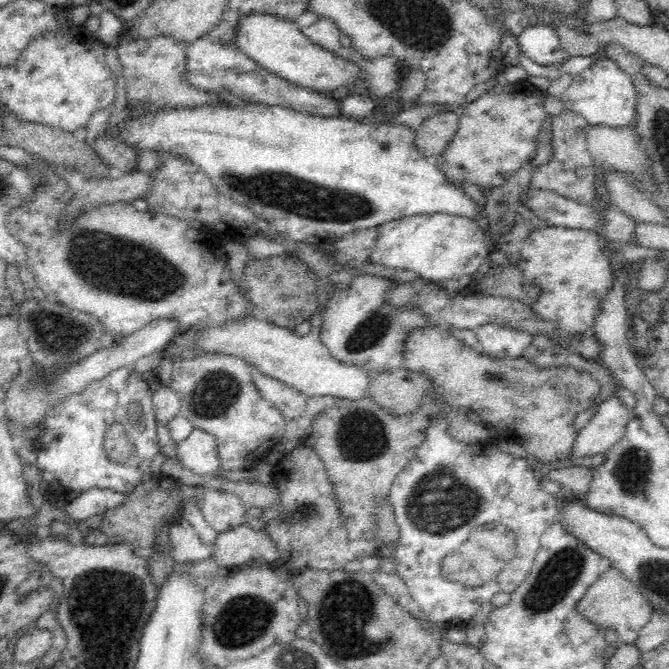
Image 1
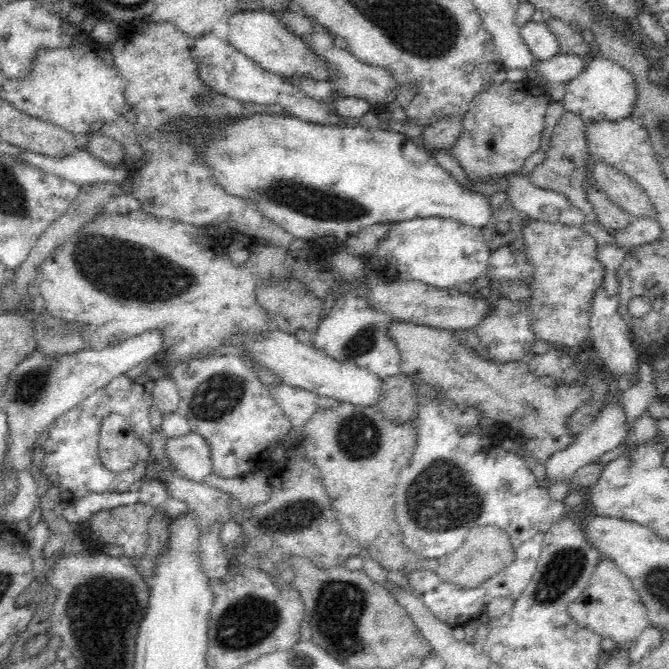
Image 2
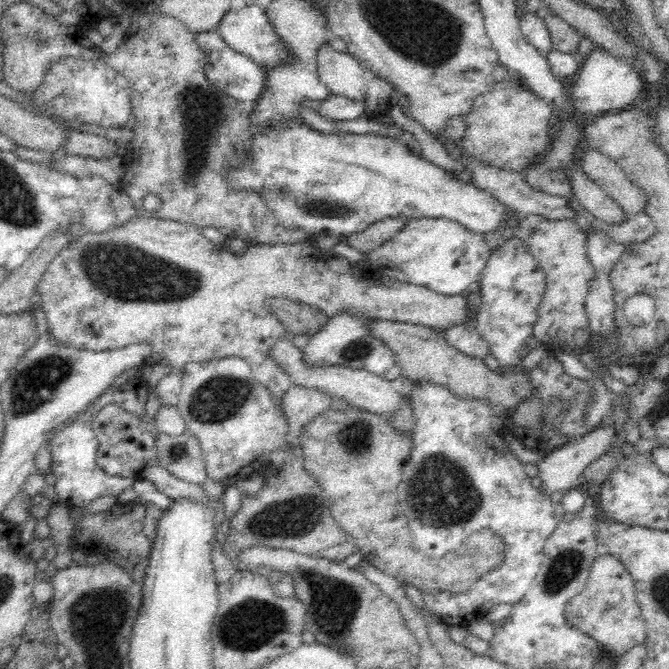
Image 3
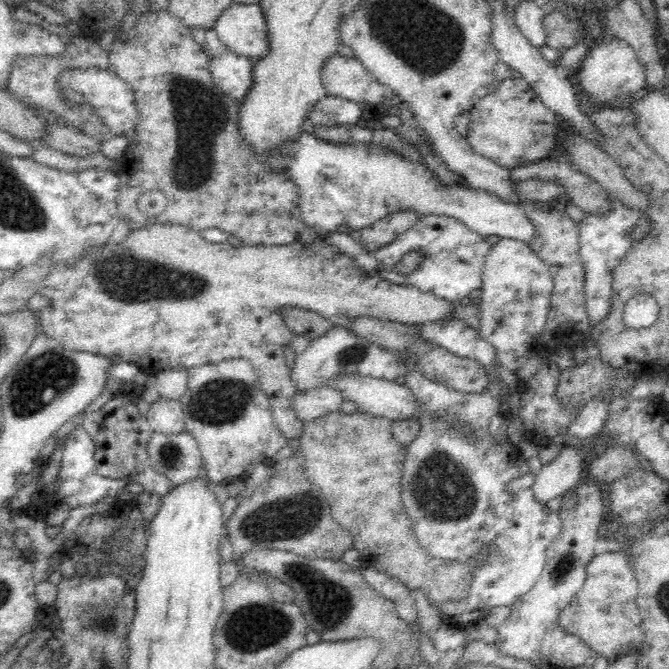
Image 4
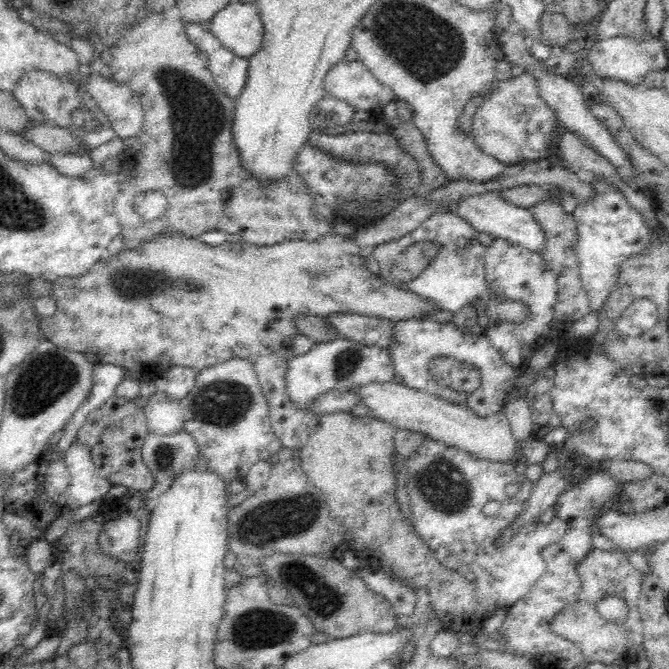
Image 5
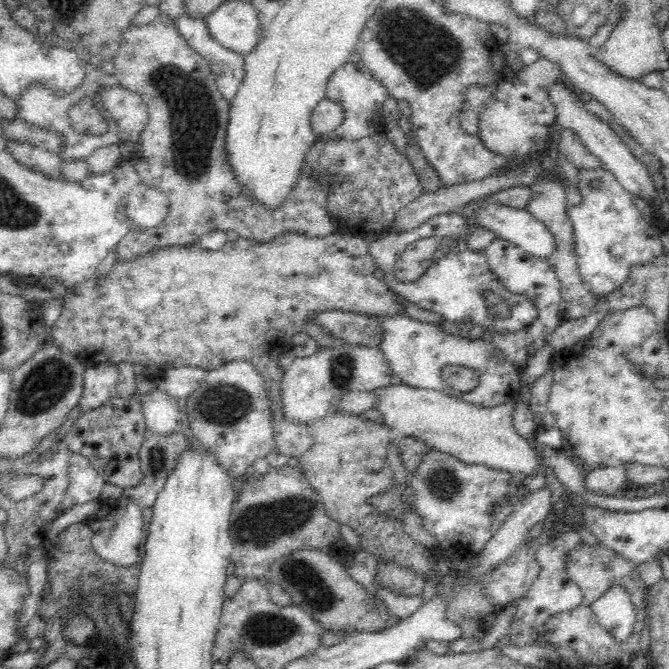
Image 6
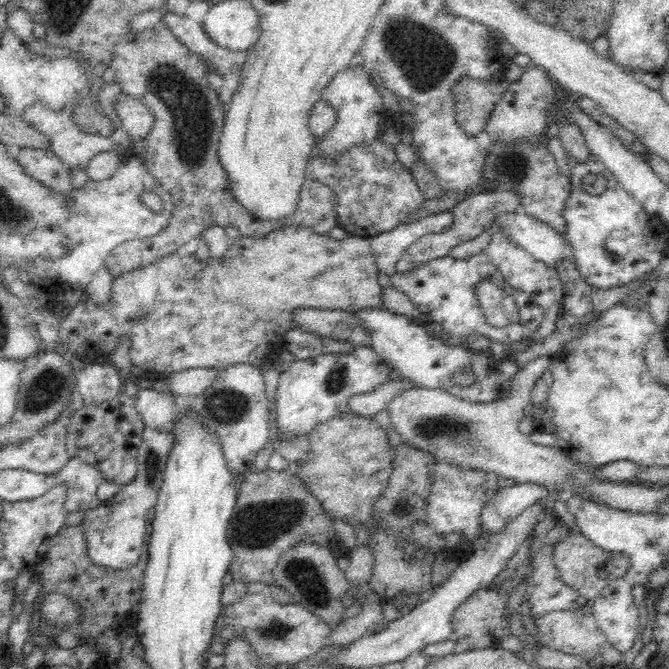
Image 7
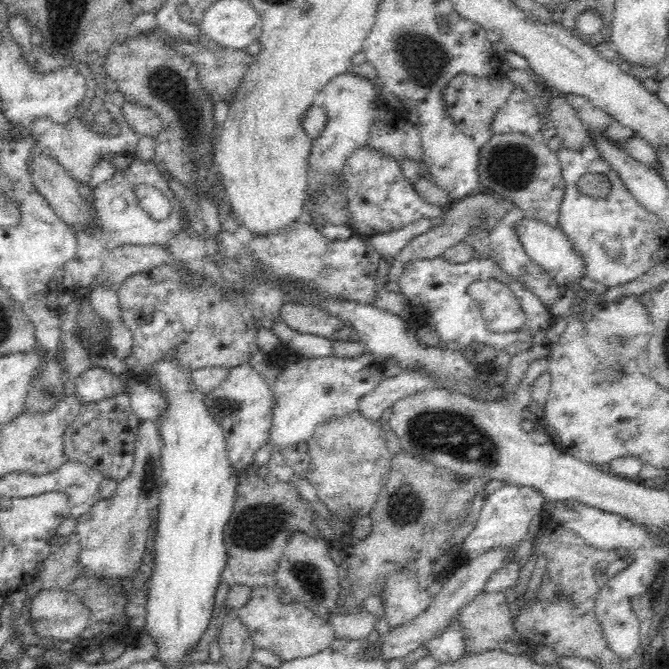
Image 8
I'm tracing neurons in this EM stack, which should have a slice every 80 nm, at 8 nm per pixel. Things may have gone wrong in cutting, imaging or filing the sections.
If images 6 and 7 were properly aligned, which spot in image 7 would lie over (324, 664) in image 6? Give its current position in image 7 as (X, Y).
(324, 664)

